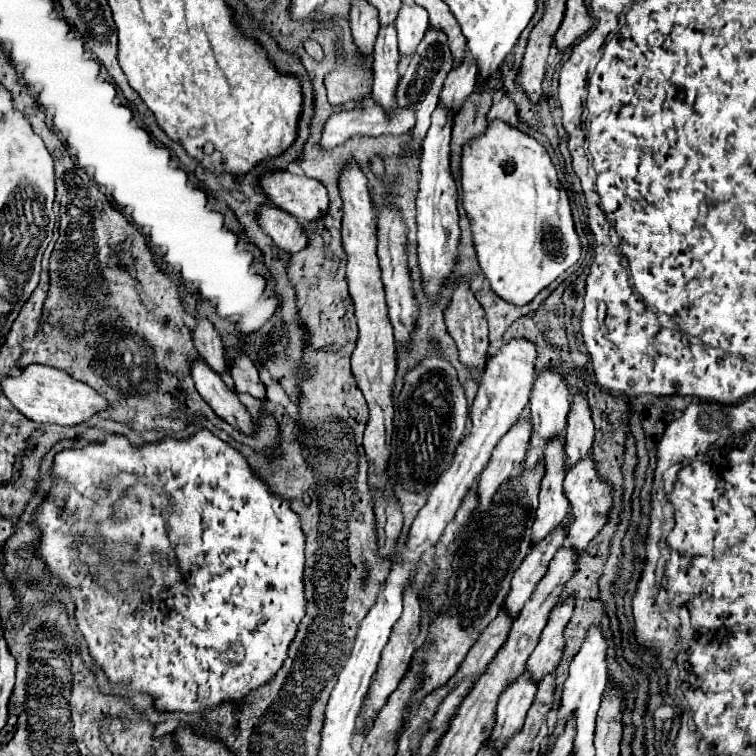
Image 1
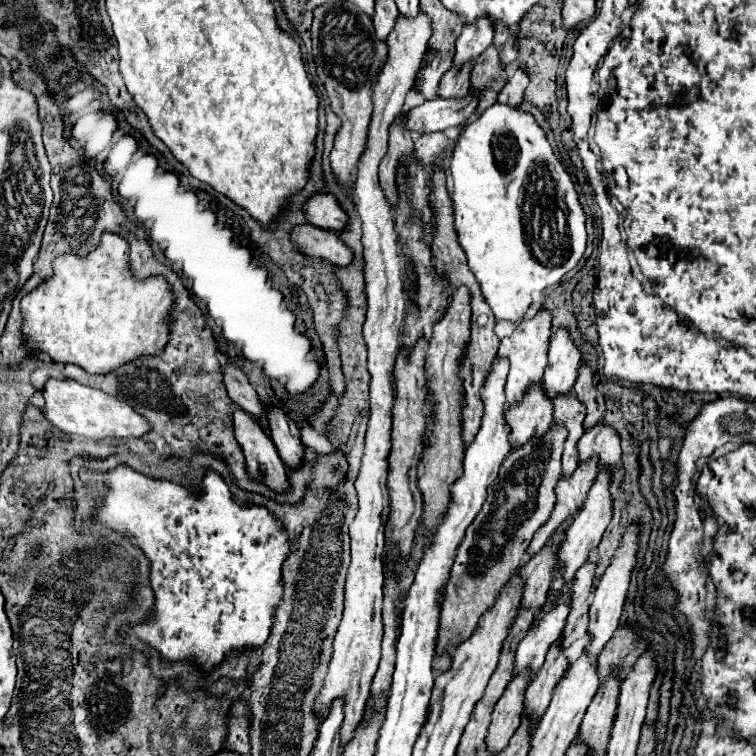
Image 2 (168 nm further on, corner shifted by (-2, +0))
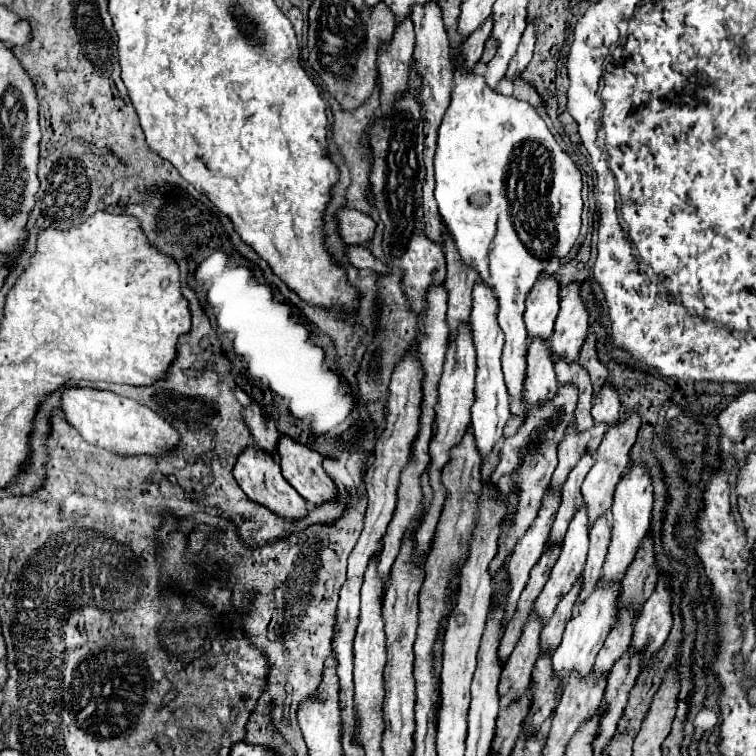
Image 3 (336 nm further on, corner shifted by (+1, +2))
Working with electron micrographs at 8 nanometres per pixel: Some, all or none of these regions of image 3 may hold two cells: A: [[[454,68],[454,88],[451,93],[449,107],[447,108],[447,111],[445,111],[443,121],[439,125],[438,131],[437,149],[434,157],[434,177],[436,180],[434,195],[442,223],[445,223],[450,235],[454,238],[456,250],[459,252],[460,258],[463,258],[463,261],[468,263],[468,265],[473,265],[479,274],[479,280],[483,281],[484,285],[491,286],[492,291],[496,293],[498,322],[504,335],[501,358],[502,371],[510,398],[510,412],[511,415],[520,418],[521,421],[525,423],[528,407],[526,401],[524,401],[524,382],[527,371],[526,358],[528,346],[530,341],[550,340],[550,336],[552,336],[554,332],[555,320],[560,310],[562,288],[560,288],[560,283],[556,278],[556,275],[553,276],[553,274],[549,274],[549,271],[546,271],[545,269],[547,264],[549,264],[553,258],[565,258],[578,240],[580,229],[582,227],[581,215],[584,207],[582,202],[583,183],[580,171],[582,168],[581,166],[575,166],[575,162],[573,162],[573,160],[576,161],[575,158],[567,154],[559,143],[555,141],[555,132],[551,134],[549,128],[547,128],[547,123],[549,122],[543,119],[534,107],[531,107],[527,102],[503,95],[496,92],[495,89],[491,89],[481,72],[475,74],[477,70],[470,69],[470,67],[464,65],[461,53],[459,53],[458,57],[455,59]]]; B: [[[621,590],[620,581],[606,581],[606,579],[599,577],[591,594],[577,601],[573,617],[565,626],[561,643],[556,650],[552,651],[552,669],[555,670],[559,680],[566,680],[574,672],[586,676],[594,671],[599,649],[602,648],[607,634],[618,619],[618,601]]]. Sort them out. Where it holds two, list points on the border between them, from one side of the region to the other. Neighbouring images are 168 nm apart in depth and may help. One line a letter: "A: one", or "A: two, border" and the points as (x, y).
A: two, border (544, 270), (538, 275), (526, 294), (524, 302), (523, 326), (530, 340)
B: one

